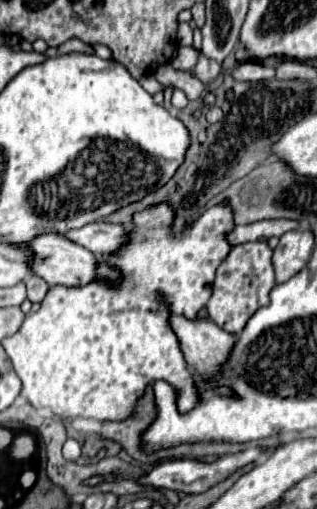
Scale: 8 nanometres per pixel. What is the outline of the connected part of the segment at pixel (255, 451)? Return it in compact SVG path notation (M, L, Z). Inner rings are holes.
M251 445L249 449L241 451L241 453L233 453L233 455L225 455L215 463L197 463L191 459L175 459L175 461L163 461L159 465L153 465L147 473L135 477L137 485L143 487L157 487L157 489L173 489L173 491L185 491L185 493L203 493L207 491L211 485L223 481L225 477L229 477L233 471L253 463L255 459L261 457L261 449Z

